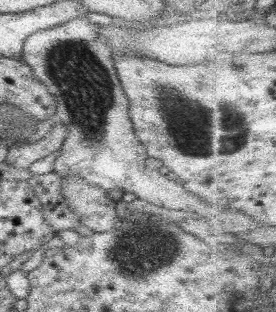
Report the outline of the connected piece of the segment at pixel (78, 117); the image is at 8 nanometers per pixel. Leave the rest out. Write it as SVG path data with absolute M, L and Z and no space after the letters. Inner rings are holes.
M88 18L69 20L55 28L35 32L25 40L21 50L22 61L27 63L31 72L35 74L38 82L47 84L45 88L56 100L56 120L61 121L67 128L67 134L60 156L54 162L55 174L59 175L61 182L70 181L75 177L82 178L86 183L102 188L105 192L114 188L121 188L124 192L131 192L137 198L157 206L165 206L169 210L189 210L189 215L198 214L209 217L217 212L217 206L209 206L201 202L197 196L189 194L181 184L169 180L158 169L145 167L147 150L134 133L129 118L129 104L125 104L125 94L119 84L117 72L113 68L111 50L105 46L103 38L99 38L99 25Z

